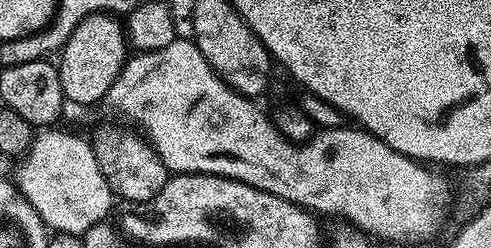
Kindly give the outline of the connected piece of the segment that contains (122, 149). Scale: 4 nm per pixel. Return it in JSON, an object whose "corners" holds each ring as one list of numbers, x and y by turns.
{"corners":[[103,126,93,137,93,145,97,164,101,164,101,172,112,195,119,197,120,194,123,202,144,202,161,192,168,180,169,171,146,137,134,129,131,130,122,130,119,126]]}

